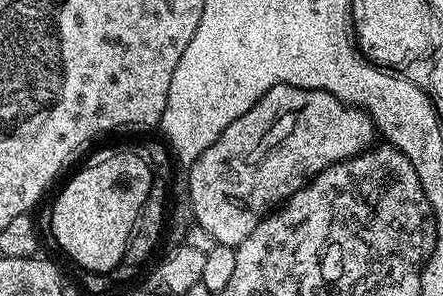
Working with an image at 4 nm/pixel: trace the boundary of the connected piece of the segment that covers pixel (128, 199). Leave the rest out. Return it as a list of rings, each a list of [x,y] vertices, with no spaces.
[[[115,151],[88,167],[83,167],[63,188],[51,207],[51,235],[55,243],[83,271],[96,273],[114,272],[115,266],[123,263],[125,241],[129,241],[129,229],[133,229],[133,221],[137,221],[137,213],[141,213],[141,205],[149,197],[152,185],[149,165],[143,156],[135,151]]]

